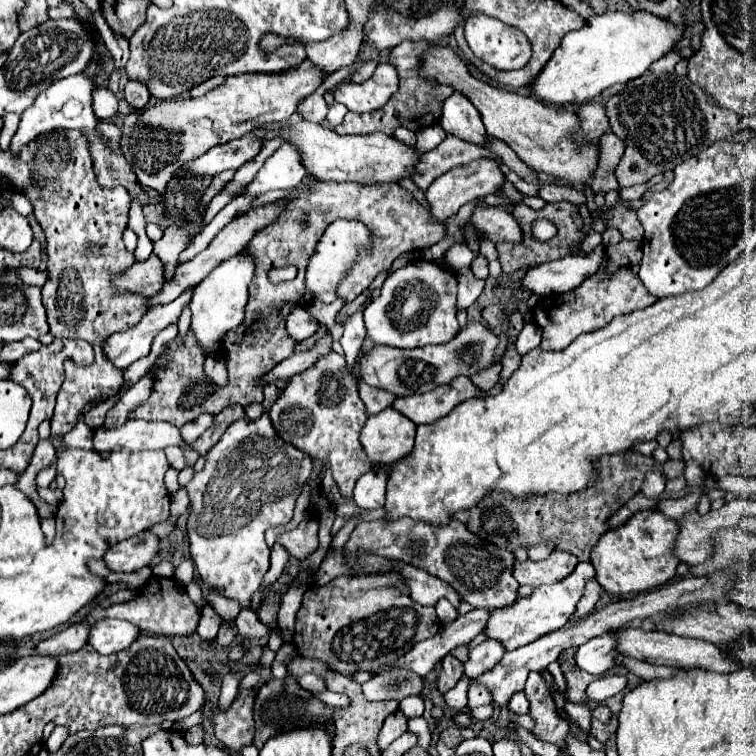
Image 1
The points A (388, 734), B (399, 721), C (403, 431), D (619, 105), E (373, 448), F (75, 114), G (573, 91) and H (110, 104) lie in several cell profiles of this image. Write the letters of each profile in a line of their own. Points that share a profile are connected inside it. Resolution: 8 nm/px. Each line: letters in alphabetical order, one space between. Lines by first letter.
A B
C E
D
F
G
H

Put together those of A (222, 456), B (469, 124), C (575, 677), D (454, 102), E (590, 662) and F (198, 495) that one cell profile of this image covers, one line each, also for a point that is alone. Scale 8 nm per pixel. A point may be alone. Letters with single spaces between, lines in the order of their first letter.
A F
B D
C
E

